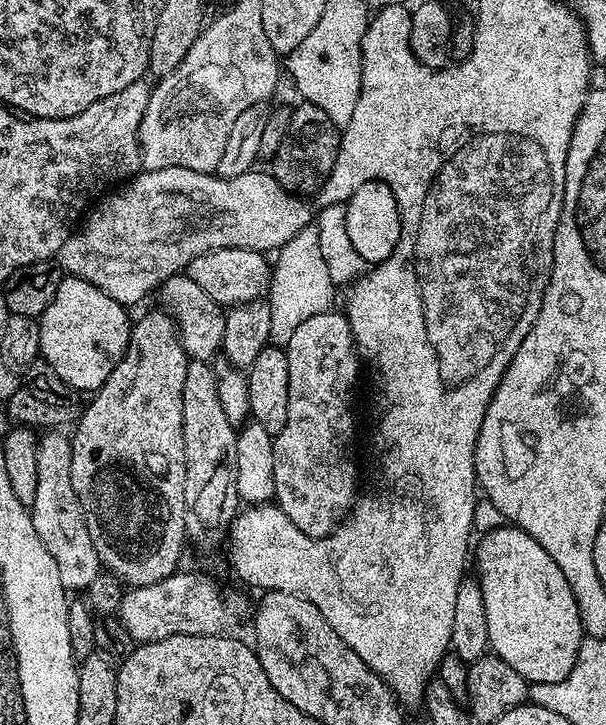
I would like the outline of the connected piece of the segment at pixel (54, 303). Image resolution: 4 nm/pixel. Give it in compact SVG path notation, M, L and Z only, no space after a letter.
M65 275L61 279L58 290L46 306L46 310L38 317L40 322L40 354L47 364L54 366L54 370L77 393L95 394L100 387L110 378L114 366L118 366L120 359L126 354L128 339L132 333L133 321L128 320L129 309L118 303L110 294L98 290L90 282L77 276Z

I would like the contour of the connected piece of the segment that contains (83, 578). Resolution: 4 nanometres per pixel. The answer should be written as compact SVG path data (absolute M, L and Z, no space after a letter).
M48 432L37 439L36 489L30 511L34 530L38 530L38 538L42 538L46 550L50 550L55 564L58 565L62 586L69 593L76 594L88 588L102 569L98 550L94 550L94 542L90 542L90 530L86 530L86 518L82 514L74 482L70 482L71 457L72 442L67 435Z

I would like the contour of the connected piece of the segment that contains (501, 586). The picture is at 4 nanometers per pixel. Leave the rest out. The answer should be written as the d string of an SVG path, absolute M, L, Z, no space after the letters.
M501 526L492 532L484 532L480 536L480 545L474 548L474 564L476 560L475 579L480 581L480 589L482 590L482 602L486 604L486 626L490 629L490 648L491 651L506 662L510 662L510 666L514 666L514 670L518 670L518 674L522 674L522 678L527 680L529 685L534 683L561 682L574 666L574 658L576 657L576 647L584 641L585 631L580 621L580 611L578 610L578 602L574 602L574 590L570 586L570 582L566 582L566 578L562 574L562 570L558 570L558 566L554 562L554 558L550 558L550 554L546 554L546 550L542 550L542 546L538 546L538 542L534 538L530 538L530 534L526 534L515 526Z

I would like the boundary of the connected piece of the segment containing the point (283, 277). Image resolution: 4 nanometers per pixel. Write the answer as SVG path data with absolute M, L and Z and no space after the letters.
M314 224L304 227L289 242L281 245L276 255L272 264L272 280L266 294L271 310L272 340L282 346L302 322L314 314L331 309L336 286L319 249L318 232Z

